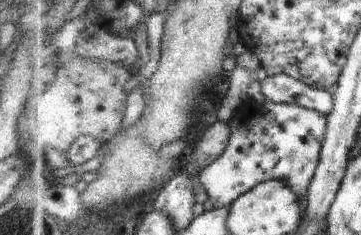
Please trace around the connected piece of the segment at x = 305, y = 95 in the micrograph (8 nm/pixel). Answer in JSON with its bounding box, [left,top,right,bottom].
[260,74,335,115]

